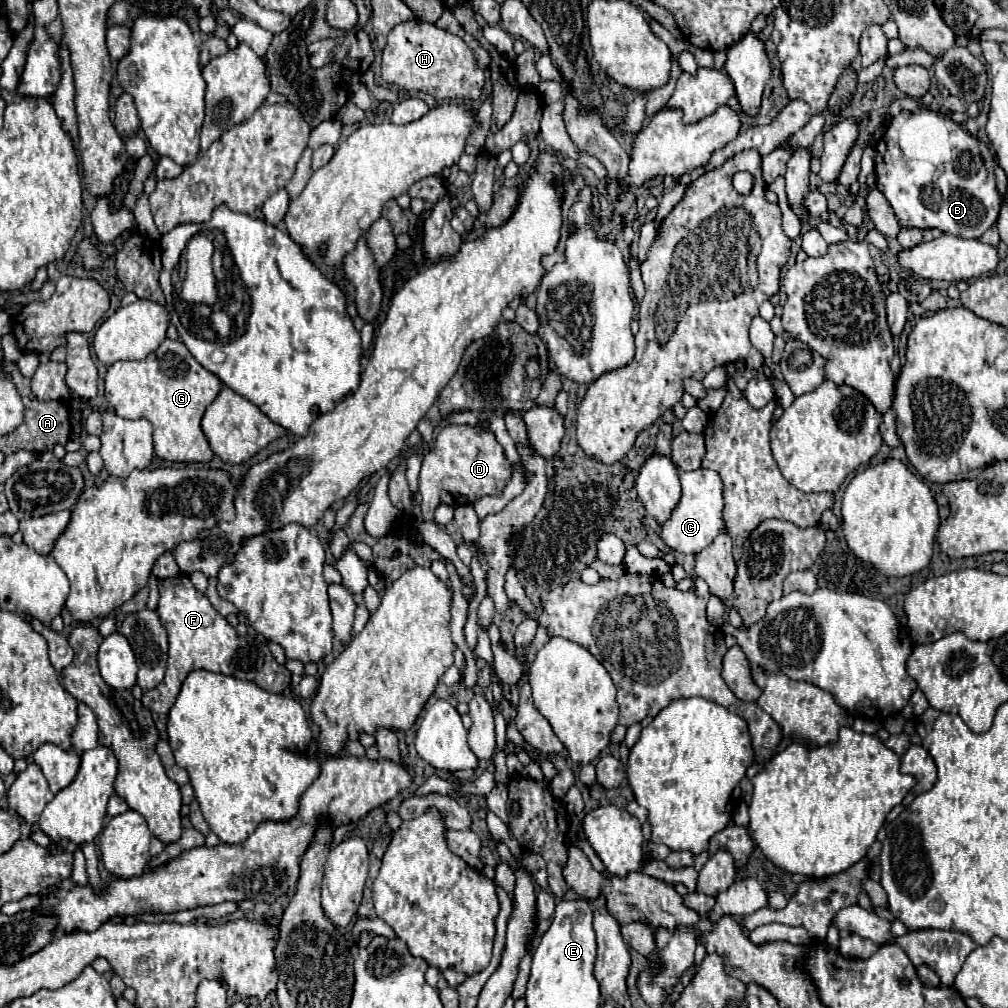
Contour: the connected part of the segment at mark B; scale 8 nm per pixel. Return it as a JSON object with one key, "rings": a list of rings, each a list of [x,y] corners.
{"rings":[[[904,110],[894,116],[876,142],[874,162],[876,186],[904,228],[938,228],[958,238],[980,238],[998,220],[1000,194],[994,178],[994,154],[936,110]]]}

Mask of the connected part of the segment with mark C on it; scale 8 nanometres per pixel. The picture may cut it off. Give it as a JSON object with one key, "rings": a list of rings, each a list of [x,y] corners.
{"rings":[[[690,470],[690,472],[680,472],[680,484],[682,484],[682,498],[678,506],[674,508],[670,520],[662,528],[662,540],[676,552],[680,554],[698,554],[702,552],[724,528],[722,520],[722,508],[724,508],[724,486],[722,478],[716,470]]]}

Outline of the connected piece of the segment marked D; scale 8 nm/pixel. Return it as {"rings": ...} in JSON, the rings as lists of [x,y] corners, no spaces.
{"rings":[[[446,424],[438,432],[432,450],[422,458],[420,470],[420,494],[422,494],[422,518],[434,520],[438,504],[462,506],[474,504],[482,496],[500,496],[510,482],[512,464],[504,454],[504,448],[494,438],[494,432],[470,424]]]}

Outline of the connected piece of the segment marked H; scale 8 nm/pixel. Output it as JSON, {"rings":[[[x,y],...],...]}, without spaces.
{"rings":[[[408,20],[394,26],[382,52],[382,78],[404,90],[420,90],[438,100],[478,100],[484,72],[476,66],[472,50],[460,36],[436,28],[426,20]]]}

